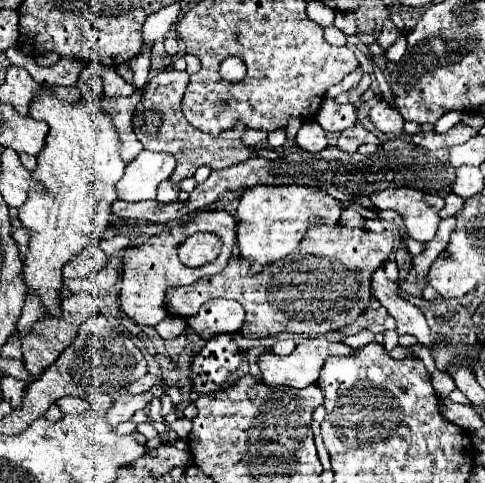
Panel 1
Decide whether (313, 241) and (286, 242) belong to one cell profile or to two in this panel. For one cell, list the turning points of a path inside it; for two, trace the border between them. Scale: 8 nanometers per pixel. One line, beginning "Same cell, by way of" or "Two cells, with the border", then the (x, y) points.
Two cells, with the border (270, 265), (276, 262), (276, 260), (280, 260), (280, 258), (285, 258), (297, 249), (298, 244), (302, 241), (310, 226), (318, 224), (336, 225)

